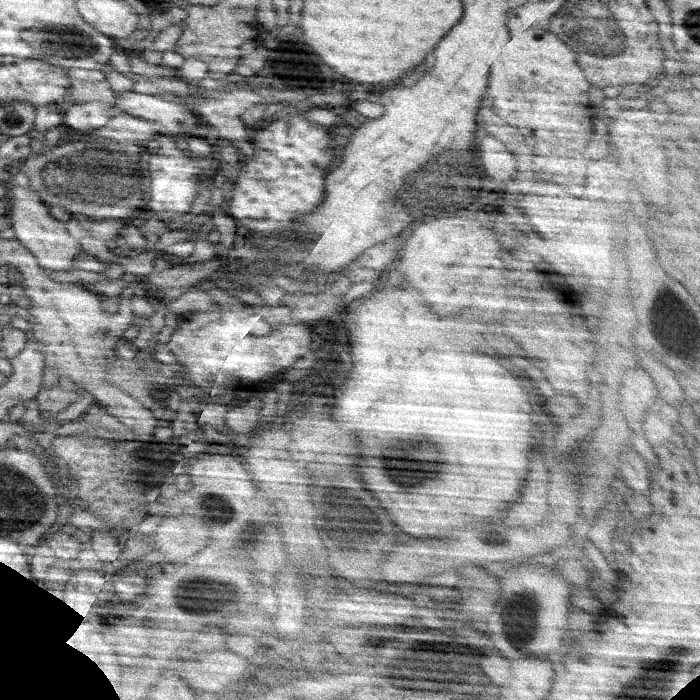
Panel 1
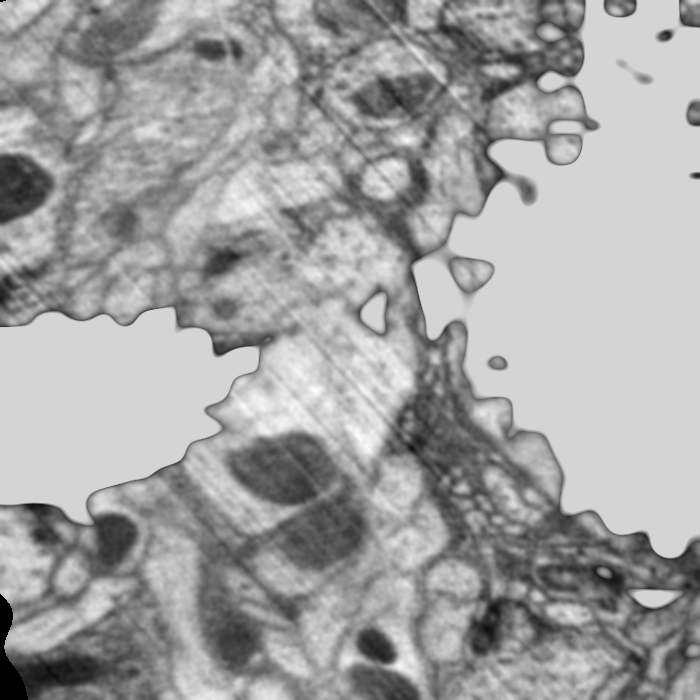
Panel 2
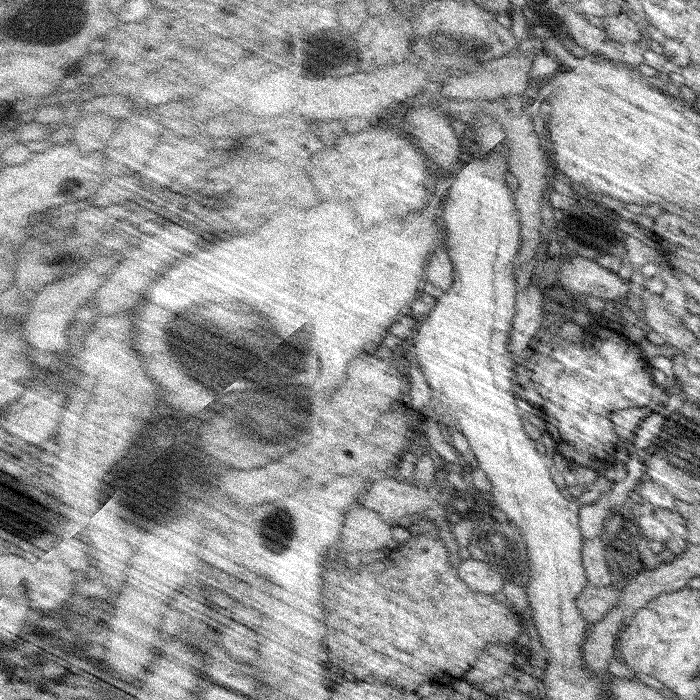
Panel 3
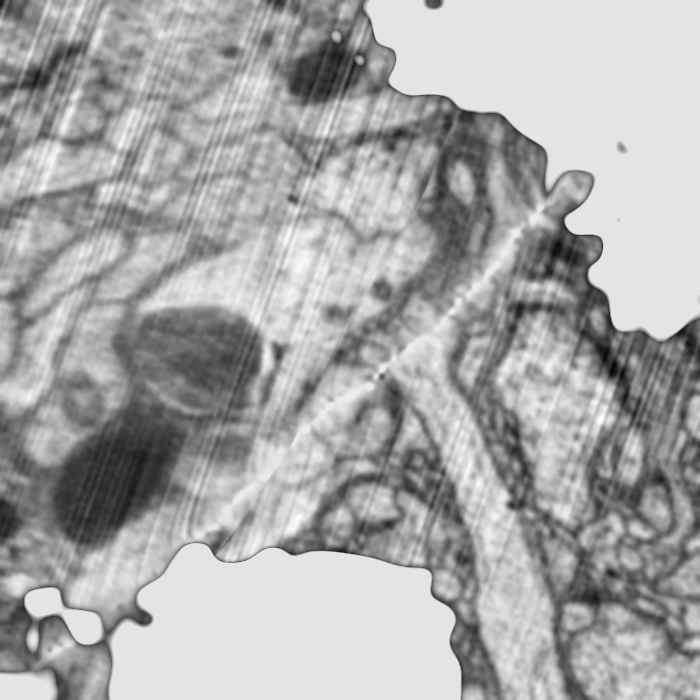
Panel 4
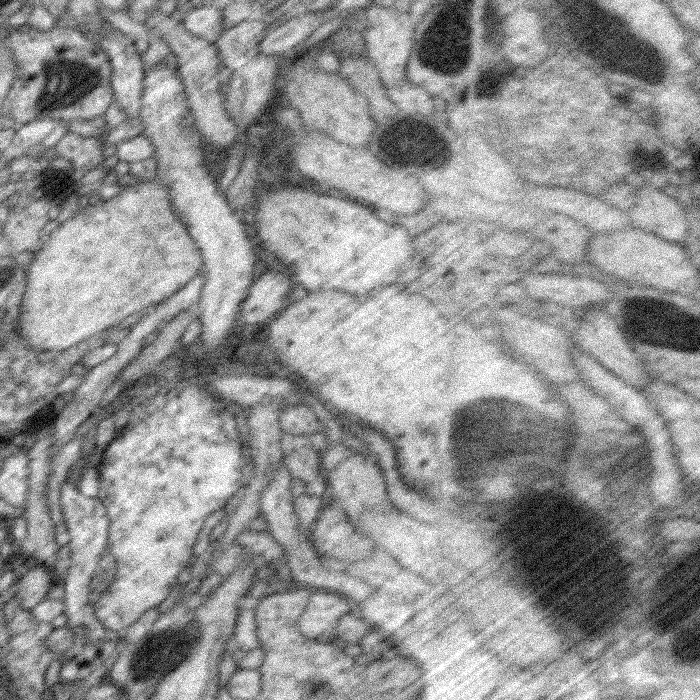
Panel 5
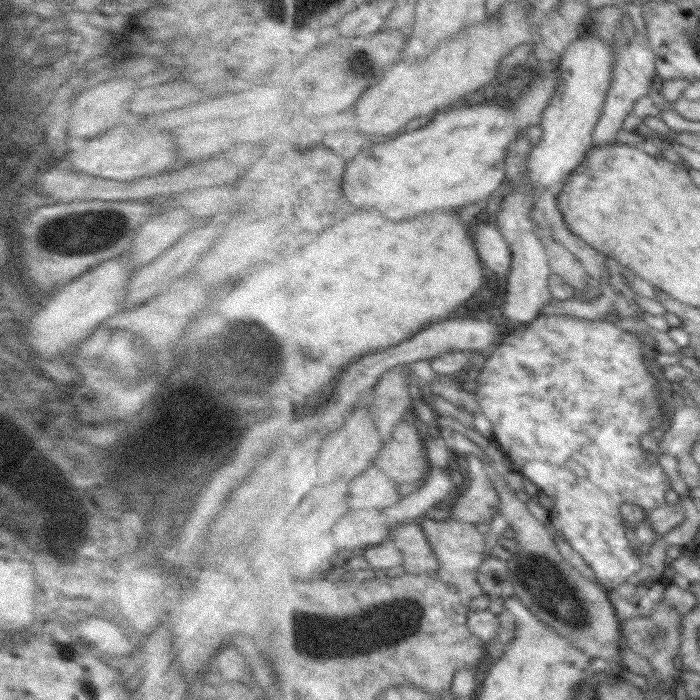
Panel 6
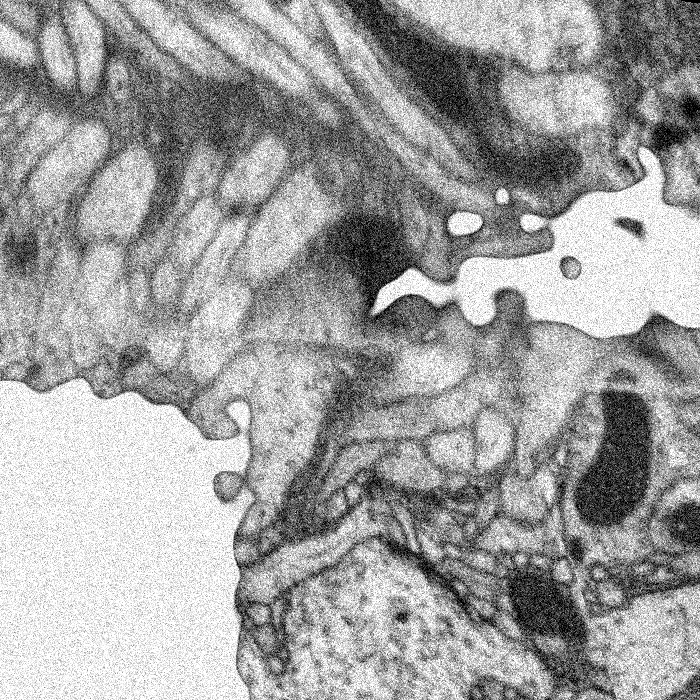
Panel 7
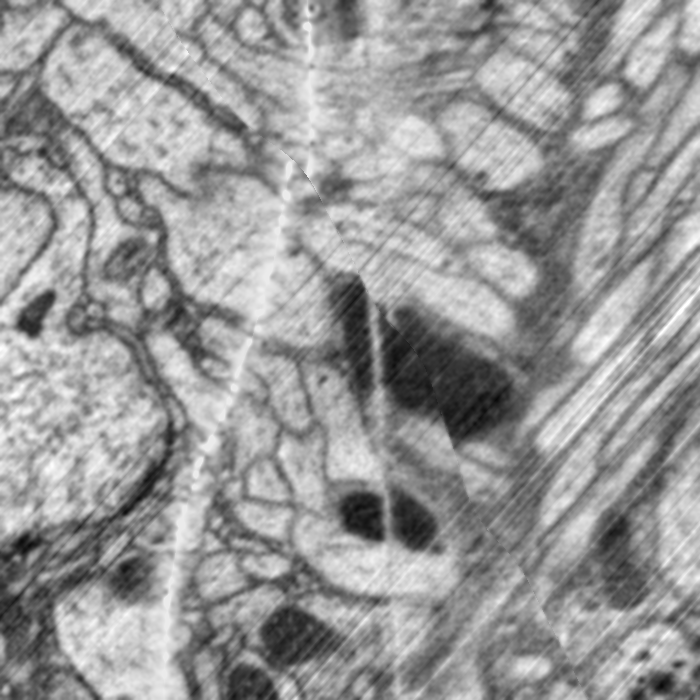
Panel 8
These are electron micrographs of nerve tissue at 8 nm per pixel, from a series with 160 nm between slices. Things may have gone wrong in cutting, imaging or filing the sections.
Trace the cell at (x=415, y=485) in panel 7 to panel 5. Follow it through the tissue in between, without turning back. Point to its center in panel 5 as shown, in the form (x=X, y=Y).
(x=329, y=535)

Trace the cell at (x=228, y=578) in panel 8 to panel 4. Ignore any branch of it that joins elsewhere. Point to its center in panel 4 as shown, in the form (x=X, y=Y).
(x=373, y=502)

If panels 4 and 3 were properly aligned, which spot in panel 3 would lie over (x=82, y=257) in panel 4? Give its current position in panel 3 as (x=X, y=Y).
(x=110, y=248)

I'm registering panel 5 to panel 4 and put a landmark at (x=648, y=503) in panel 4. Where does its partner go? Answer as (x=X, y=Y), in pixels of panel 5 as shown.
(x=64, y=577)

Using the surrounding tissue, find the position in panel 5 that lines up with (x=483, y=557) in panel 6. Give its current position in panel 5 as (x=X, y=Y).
(x=238, y=617)

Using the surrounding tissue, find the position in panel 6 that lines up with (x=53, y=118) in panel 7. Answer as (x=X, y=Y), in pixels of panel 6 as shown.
(x=76, y=66)

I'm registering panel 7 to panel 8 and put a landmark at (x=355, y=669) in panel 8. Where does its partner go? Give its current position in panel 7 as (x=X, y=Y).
(x=651, y=431)

